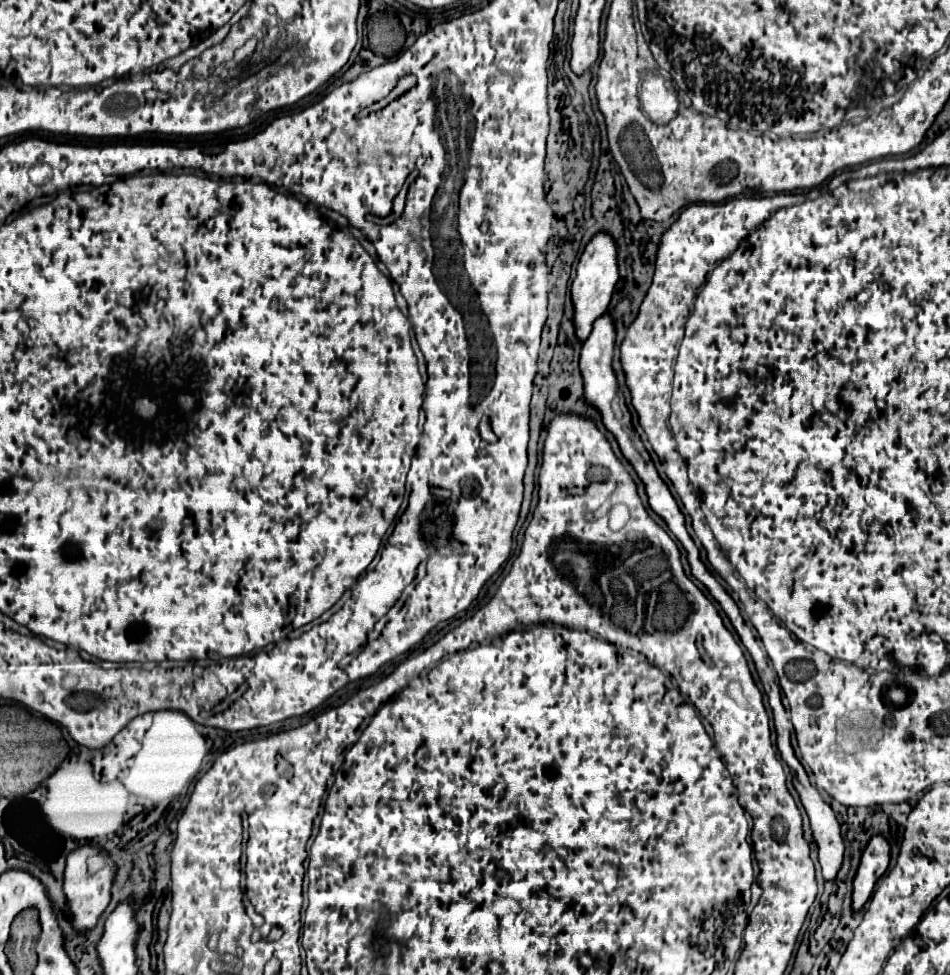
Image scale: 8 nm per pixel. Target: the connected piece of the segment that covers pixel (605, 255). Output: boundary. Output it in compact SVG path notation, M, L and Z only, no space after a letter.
M600 232L596 234L590 244L586 246L584 254L580 256L578 268L576 268L576 276L572 280L572 304L574 304L574 330L576 330L576 338L580 342L584 342L592 330L592 324L606 312L614 286L618 282L618 264L616 264L616 244L614 240Z

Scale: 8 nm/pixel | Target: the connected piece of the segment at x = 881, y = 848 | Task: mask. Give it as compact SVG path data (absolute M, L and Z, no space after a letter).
M874 836L862 854L862 862L854 878L852 892L854 910L860 910L866 904L866 900L874 890L874 884L888 870L888 864L890 864L890 844L884 836Z

